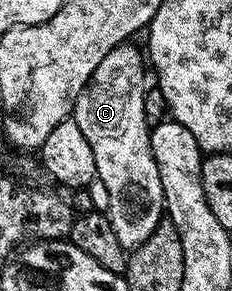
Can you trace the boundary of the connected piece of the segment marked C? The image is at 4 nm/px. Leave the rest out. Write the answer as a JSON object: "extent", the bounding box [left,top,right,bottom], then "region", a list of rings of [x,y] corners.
{"extent":[71,43,166,249],"region":[[[119,43],[102,57],[71,113],[94,153],[96,177],[102,179],[110,195],[106,212],[110,225],[114,225],[118,241],[129,249],[142,245],[166,215],[162,177],[150,145],[150,124],[146,121],[146,59],[134,44]]]}

